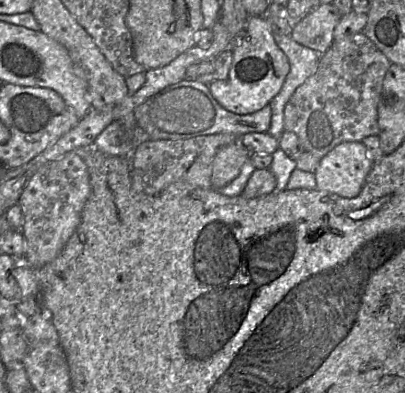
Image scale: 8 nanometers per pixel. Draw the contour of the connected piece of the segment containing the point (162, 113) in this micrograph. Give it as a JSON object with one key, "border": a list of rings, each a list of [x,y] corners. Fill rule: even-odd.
{"border":[[[184,79],[147,99],[134,110],[137,125],[148,135],[149,140],[185,140],[204,135],[233,134],[242,137],[248,133],[267,133],[271,124],[271,108],[268,104],[261,110],[239,115],[223,108],[212,96],[209,85]]]}

